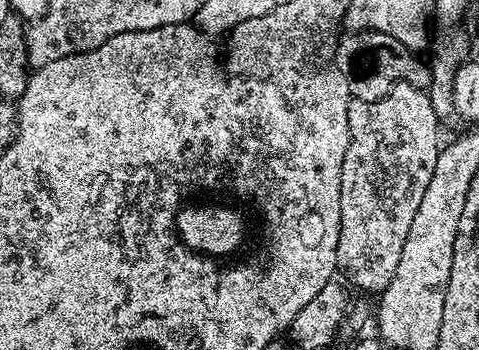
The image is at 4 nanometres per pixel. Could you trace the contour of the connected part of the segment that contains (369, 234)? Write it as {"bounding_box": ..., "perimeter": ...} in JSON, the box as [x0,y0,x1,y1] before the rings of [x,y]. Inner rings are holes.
{"bounding_box":[336,81,440,295],"perimeter":[[[403,81],[394,85],[390,94],[376,103],[351,100],[348,107],[348,151],[340,171],[340,243],[336,247],[341,276],[351,286],[354,284],[366,293],[378,295],[388,287],[388,283],[392,283],[392,275],[396,275],[396,267],[400,267],[400,255],[404,251],[404,239],[408,239],[408,230],[412,228],[412,218],[420,208],[420,199],[424,199],[424,191],[436,171],[440,148],[438,125],[440,118],[432,107],[429,92]]]}

